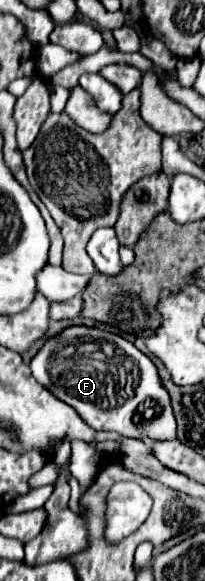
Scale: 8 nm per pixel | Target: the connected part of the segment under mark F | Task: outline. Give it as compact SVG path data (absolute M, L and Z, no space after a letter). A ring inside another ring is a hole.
M68 326L66 330L44 342L44 346L30 360L30 370L32 376L44 388L48 388L54 396L58 396L58 400L72 406L80 414L80 418L94 430L114 430L130 438L152 438L152 440L174 438L176 422L172 416L168 392L160 384L156 366L132 342L124 340L118 334L112 332L108 334L100 328L90 328L90 326Z

